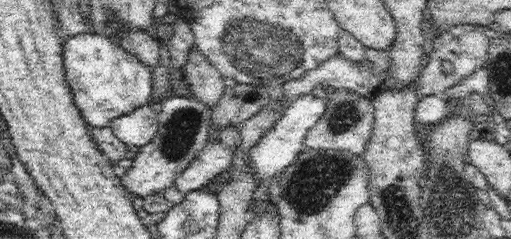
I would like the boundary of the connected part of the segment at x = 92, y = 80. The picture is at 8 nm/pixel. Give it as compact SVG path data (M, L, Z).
M89 30L73 35L63 43L63 63L74 103L93 127L106 127L114 118L149 103L153 69L102 33Z

